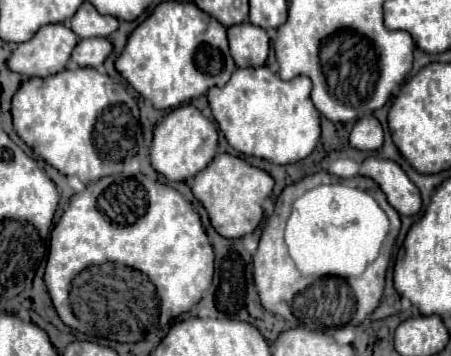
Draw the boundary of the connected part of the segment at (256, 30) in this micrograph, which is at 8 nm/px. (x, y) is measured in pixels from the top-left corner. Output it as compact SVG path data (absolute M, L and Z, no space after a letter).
M243 22L227 28L231 56L239 68L263 66L269 54L269 36L263 28Z

